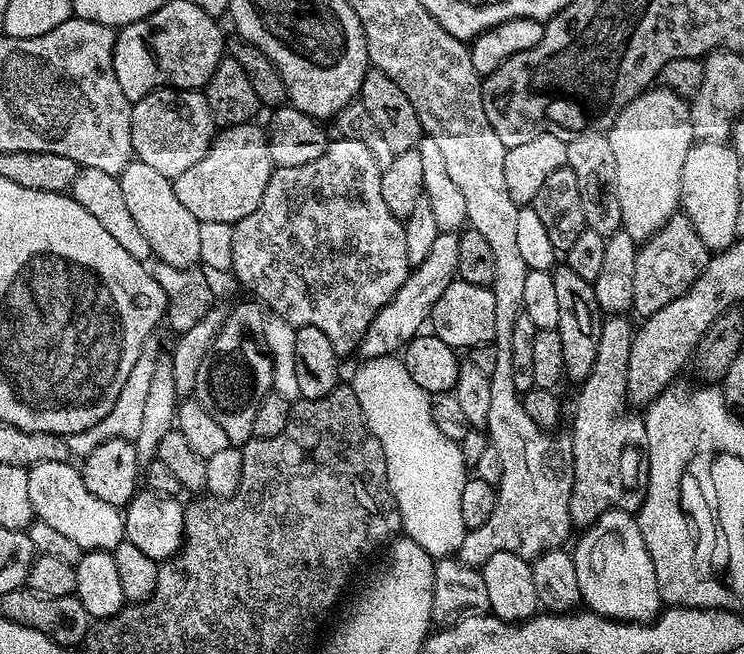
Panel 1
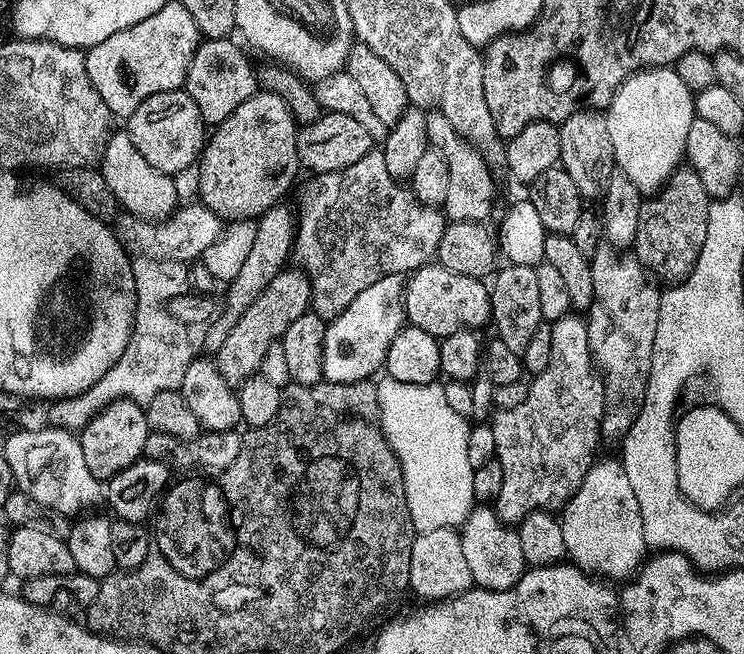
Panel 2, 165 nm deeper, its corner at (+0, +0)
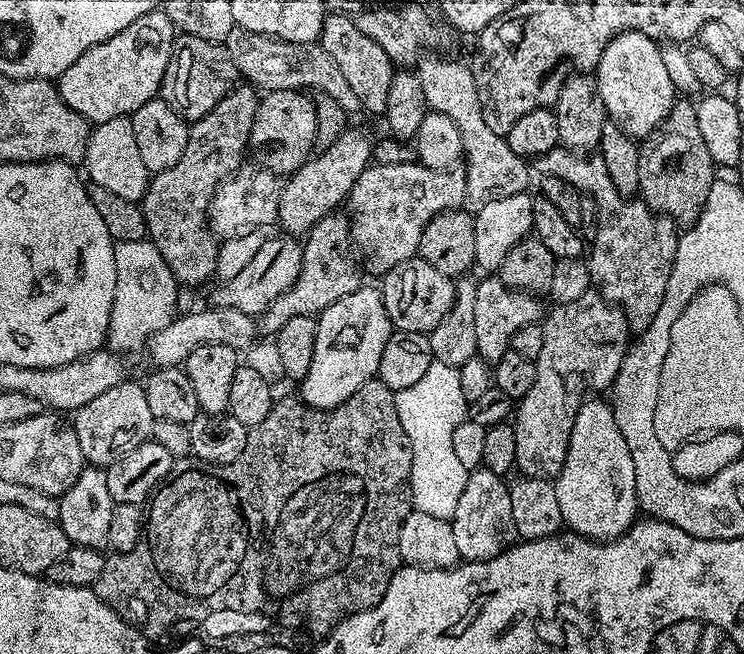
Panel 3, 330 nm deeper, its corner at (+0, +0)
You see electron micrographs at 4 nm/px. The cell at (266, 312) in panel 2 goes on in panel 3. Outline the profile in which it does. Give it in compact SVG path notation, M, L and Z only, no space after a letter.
M340 214L324 216L306 234L300 253L300 273L295 282L281 296L274 298L274 302L270 302L270 306L259 313L258 328L261 333L274 334L282 330L282 326L286 326L290 318L319 317L320 313L326 311L331 304L361 287L362 280L352 269L352 260L348 257L348 248L350 252L349 221L343 215L340 215L341 217L336 215Z

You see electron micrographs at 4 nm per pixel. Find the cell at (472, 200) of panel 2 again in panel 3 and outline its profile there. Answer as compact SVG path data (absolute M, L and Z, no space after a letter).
M426 60L419 65L418 75L422 82L422 90L426 93L429 109L454 118L454 126L458 126L458 134L462 134L462 160L465 165L468 163L468 168L463 169L465 197L469 201L473 200L474 205L481 206L494 202L495 199L510 198L511 195L523 193L528 188L525 157L514 154L507 139L494 134L494 130L486 126L471 67L460 60Z

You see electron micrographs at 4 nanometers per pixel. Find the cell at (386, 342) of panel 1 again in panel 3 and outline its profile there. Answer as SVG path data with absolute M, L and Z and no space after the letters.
M361 286L346 294L320 313L316 325L318 338L314 342L314 362L304 376L302 399L314 408L336 408L346 398L379 373L382 350L394 331L386 312L384 298L379 287Z

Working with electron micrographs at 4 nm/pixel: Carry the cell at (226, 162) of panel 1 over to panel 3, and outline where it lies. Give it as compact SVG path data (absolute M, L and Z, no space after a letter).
M278 90L264 92L259 97L256 113L252 119L250 140L253 145L257 144L260 148L280 148L281 173L294 173L308 161L314 152L315 136L315 106L311 95L303 91Z

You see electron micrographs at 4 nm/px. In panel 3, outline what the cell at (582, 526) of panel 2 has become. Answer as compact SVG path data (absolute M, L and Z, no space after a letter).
M600 398L587 399L576 412L566 462L555 477L554 487L564 524L579 536L606 541L616 539L637 523L638 497L634 458L630 458L630 446L618 430L613 405L596 399Z

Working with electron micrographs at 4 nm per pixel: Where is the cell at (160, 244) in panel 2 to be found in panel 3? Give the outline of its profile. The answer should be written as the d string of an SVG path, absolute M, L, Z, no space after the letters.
M241 167L216 188L206 204L206 224L213 236L227 238L263 229L263 224L276 220L282 180L275 171L259 172L256 168Z

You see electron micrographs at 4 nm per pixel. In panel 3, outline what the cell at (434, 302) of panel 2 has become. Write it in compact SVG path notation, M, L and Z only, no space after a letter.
M413 258L394 266L392 271L383 273L382 295L386 312L393 329L401 332L423 332L433 330L450 314L456 304L456 285L453 277L434 270L430 262Z

